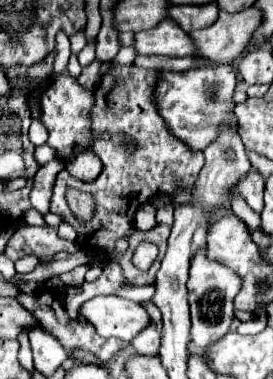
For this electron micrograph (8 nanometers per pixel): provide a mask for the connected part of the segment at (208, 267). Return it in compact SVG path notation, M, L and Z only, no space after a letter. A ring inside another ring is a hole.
M206 246L200 248L190 260L190 278L188 278L188 302L192 316L192 352L206 354L208 346L216 344L224 334L228 334L230 322L234 318L234 296L240 292L240 276L228 268L208 258Z

